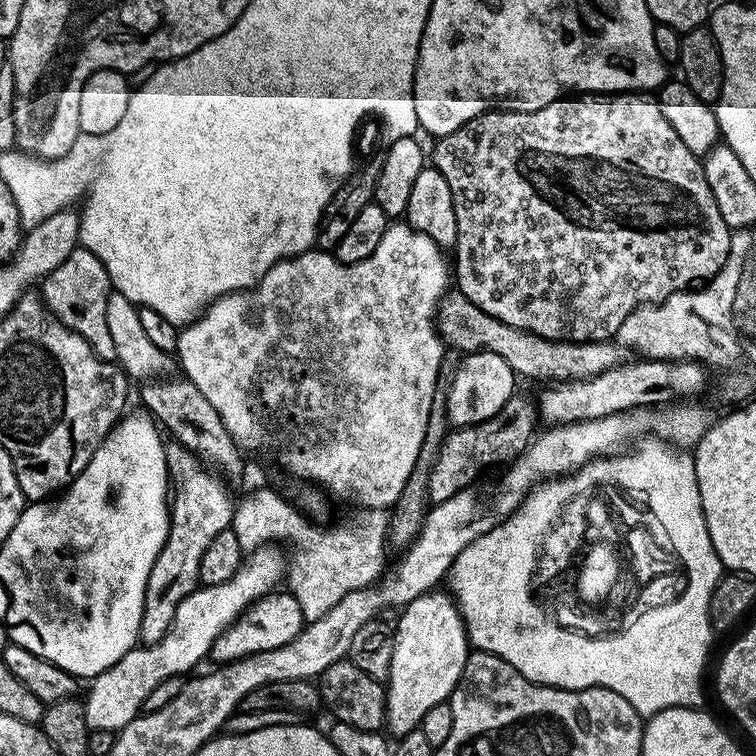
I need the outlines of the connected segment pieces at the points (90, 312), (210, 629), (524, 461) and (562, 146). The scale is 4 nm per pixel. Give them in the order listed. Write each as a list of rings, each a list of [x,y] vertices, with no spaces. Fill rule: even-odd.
[[[77,246],[70,258],[58,266],[42,281],[44,305],[56,315],[70,330],[74,330],[103,360],[115,361],[114,341],[110,335],[110,325],[106,323],[106,302],[108,295],[114,291],[110,278],[106,274],[106,266],[90,250]]]
[[[265,546],[247,553],[246,559],[234,574],[232,580],[218,586],[200,586],[191,592],[178,610],[174,610],[174,622],[158,642],[131,648],[125,656],[118,658],[92,681],[88,697],[83,697],[82,707],[89,729],[117,733],[125,728],[132,719],[140,715],[150,690],[158,682],[166,682],[171,676],[184,676],[191,673],[196,663],[212,651],[214,642],[243,612],[256,600],[262,599],[267,592],[273,591],[276,584],[285,579],[286,556],[279,547]]]
[[[676,402],[671,406],[649,406],[633,408],[630,412],[615,412],[597,420],[579,420],[576,424],[557,424],[541,431],[528,445],[521,456],[512,461],[504,476],[504,489],[496,496],[492,508],[487,509],[487,519],[499,522],[513,516],[520,509],[520,503],[537,484],[567,476],[592,460],[618,456],[627,453],[638,438],[659,438],[681,449],[695,449],[696,444],[709,426],[714,423],[700,402]]]
[[[613,92],[611,94],[576,94],[571,98],[573,100],[567,100],[567,98],[555,100],[550,102],[550,106],[542,106],[542,110],[534,110],[533,112],[506,112],[503,110],[483,112],[481,116],[475,116],[473,120],[466,122],[458,130],[454,130],[454,134],[439,137],[433,143],[436,145],[430,148],[430,164],[431,167],[437,168],[442,174],[442,178],[446,178],[446,183],[450,186],[450,194],[454,194],[454,218],[458,222],[458,238],[454,249],[454,255],[456,255],[456,260],[454,256],[454,284],[462,295],[470,298],[470,302],[474,302],[474,306],[478,306],[478,310],[486,310],[486,314],[498,318],[498,322],[506,322],[506,326],[521,328],[527,332],[538,334],[542,338],[573,340],[573,342],[612,340],[616,335],[618,326],[622,326],[622,322],[626,322],[628,315],[639,304],[659,304],[660,301],[670,298],[670,294],[689,291],[693,285],[703,285],[716,276],[718,270],[722,270],[722,266],[728,257],[732,232],[726,226],[722,213],[718,210],[718,202],[714,202],[714,194],[710,190],[710,182],[706,182],[701,157],[696,156],[690,150],[686,150],[682,138],[678,138],[678,134],[674,134],[674,126],[670,126],[670,122],[666,122],[666,117],[662,115],[660,109],[659,99],[655,95],[642,92]]]

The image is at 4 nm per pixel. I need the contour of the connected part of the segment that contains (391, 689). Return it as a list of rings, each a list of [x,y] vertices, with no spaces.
[[[433,590],[414,598],[414,602],[405,604],[399,613],[400,621],[395,621],[394,654],[390,658],[390,674],[386,681],[386,728],[393,737],[399,738],[417,731],[433,706],[445,703],[451,697],[456,683],[462,678],[462,670],[468,661],[470,645],[468,631],[464,629],[464,620],[460,617],[455,599],[447,591]]]

